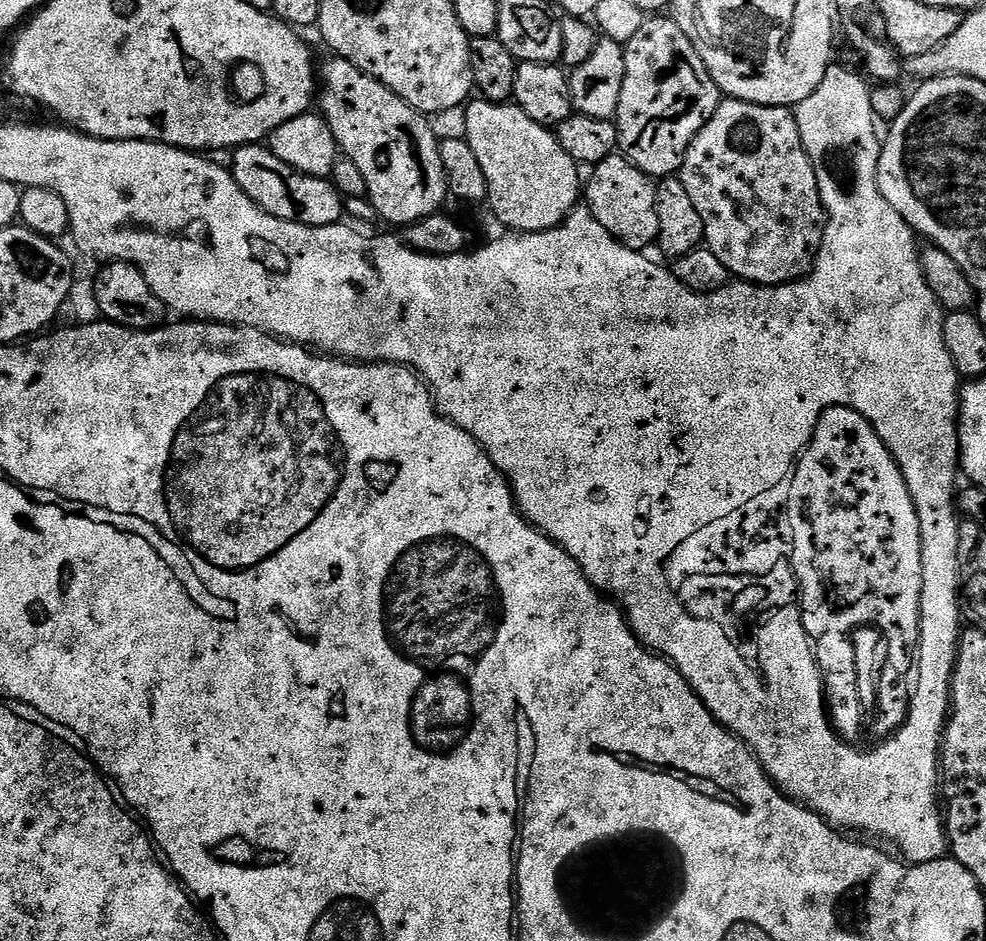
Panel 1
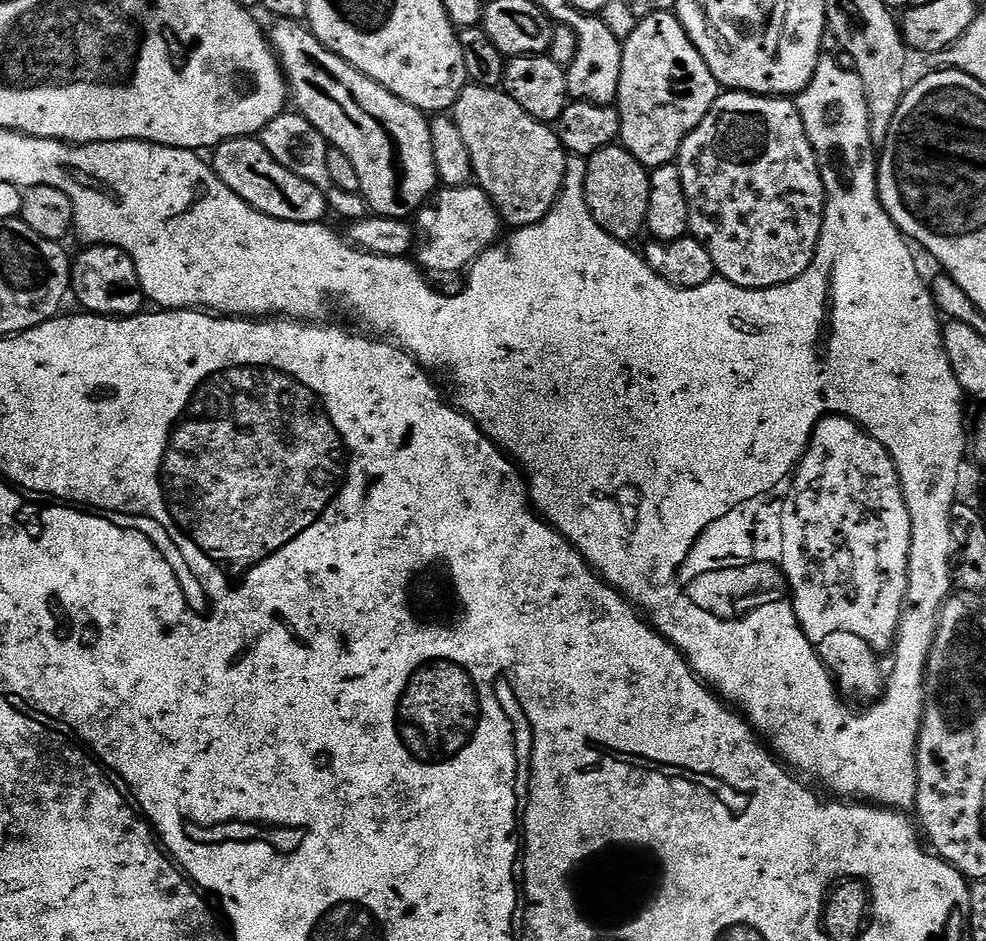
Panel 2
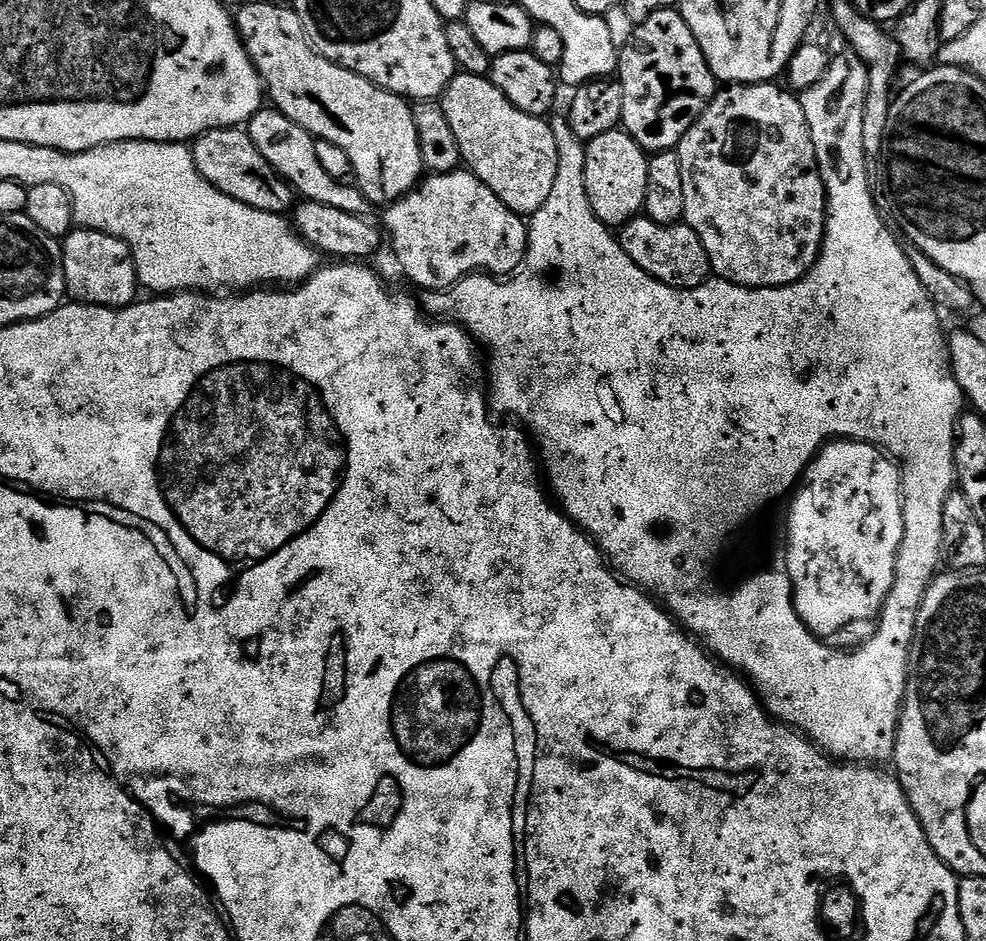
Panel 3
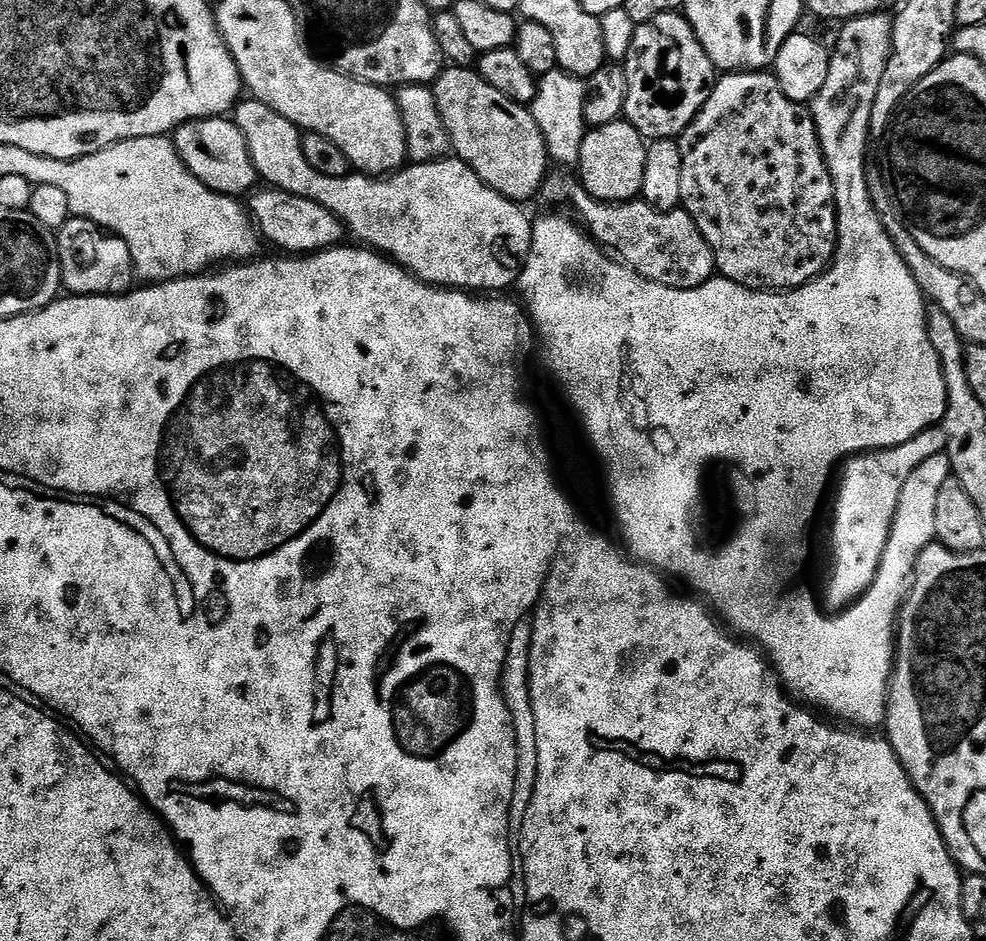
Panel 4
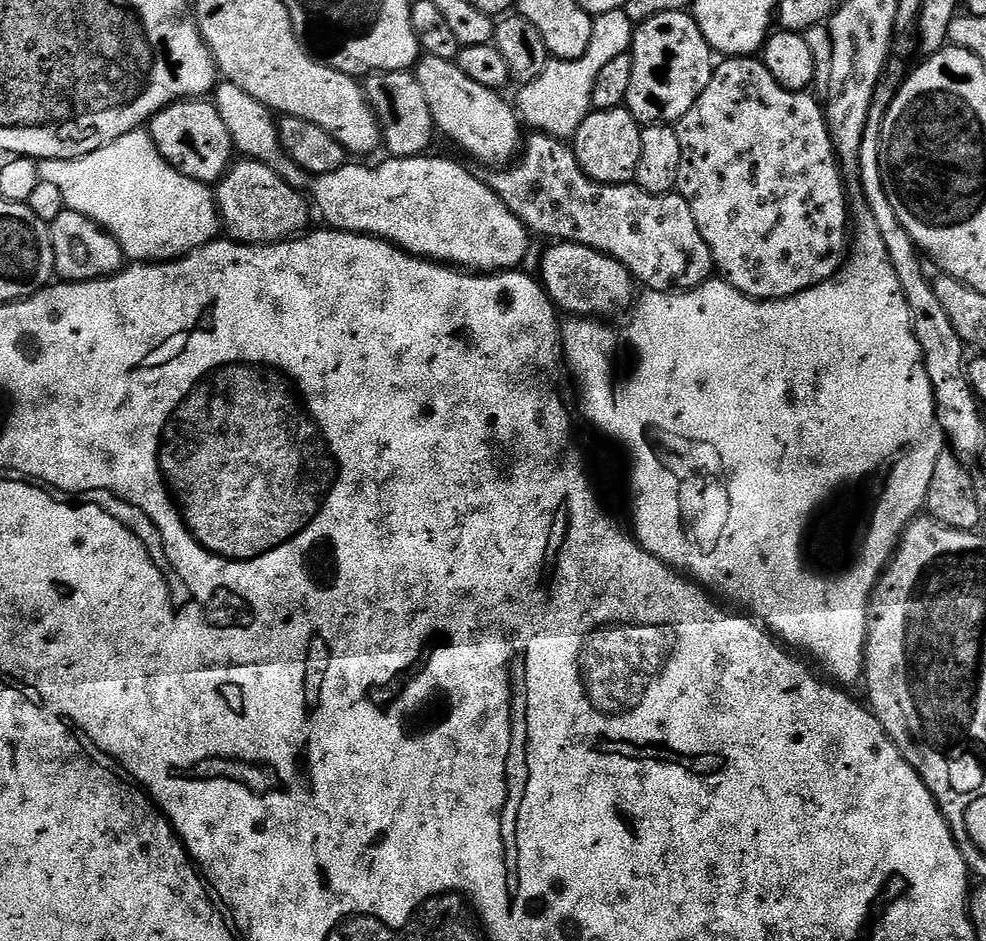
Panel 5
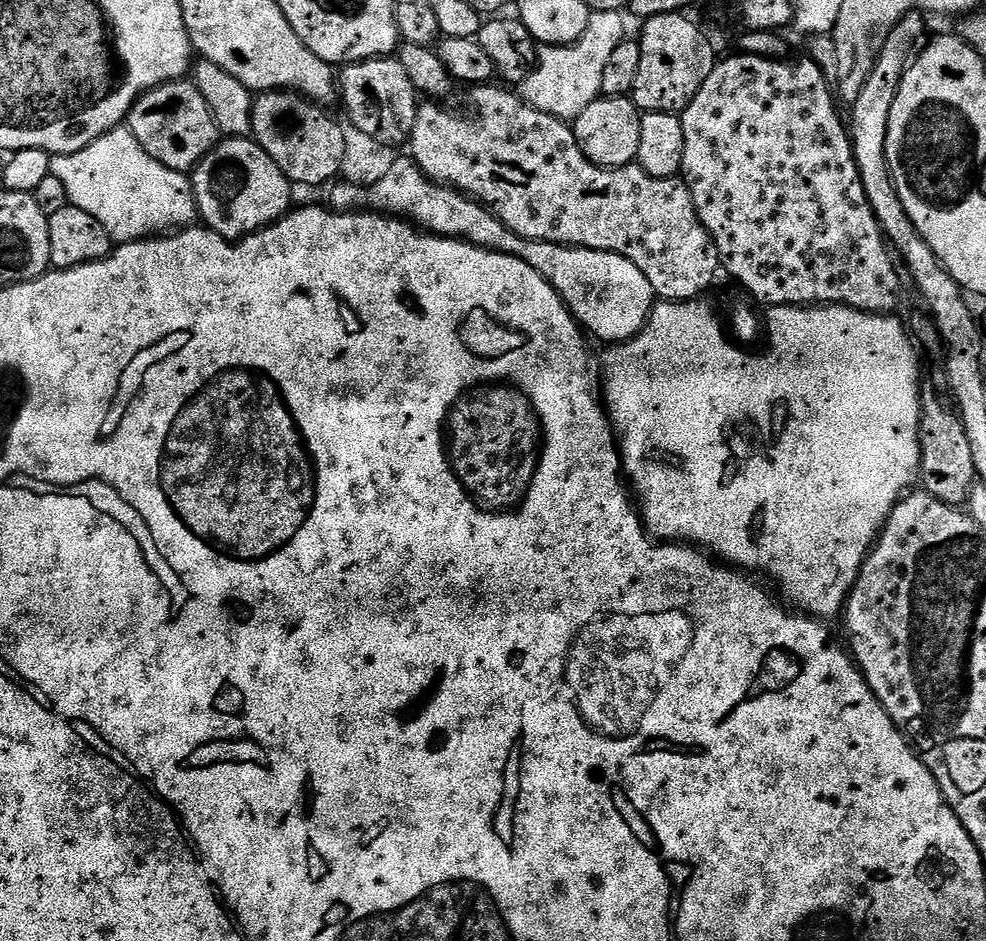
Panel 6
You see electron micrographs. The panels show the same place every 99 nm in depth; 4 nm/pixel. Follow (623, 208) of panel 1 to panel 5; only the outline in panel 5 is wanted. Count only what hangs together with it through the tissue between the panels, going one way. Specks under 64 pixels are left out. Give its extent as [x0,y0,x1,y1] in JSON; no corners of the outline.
[570,106,642,184]

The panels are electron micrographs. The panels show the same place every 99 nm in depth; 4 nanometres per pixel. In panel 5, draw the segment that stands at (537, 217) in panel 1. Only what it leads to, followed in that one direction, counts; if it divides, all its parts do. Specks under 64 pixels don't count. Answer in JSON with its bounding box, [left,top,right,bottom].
[415,55,522,166]

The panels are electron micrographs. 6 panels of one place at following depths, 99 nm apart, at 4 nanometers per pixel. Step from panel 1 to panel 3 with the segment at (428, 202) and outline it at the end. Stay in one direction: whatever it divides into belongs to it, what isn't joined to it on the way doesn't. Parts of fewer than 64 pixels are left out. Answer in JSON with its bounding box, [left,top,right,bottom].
[234,2,426,205]

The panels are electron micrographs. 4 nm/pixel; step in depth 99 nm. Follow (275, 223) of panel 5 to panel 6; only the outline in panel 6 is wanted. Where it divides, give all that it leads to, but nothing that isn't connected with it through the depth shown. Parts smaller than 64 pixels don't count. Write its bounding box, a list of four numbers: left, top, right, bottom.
[190,138,293,242]

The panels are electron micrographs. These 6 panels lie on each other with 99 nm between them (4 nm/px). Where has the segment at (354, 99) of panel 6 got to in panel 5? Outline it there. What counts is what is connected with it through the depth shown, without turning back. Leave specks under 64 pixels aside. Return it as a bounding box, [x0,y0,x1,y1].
[363,71,438,158]

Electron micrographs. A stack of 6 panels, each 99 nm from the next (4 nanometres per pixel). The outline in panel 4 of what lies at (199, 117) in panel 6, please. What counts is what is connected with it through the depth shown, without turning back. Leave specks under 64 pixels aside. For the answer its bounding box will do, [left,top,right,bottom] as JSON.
[174,116,257,198]

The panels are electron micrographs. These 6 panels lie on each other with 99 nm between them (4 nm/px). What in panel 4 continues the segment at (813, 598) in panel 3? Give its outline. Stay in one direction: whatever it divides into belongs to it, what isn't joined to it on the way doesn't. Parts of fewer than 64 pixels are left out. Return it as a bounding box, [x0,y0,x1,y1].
[828,426,947,604]

